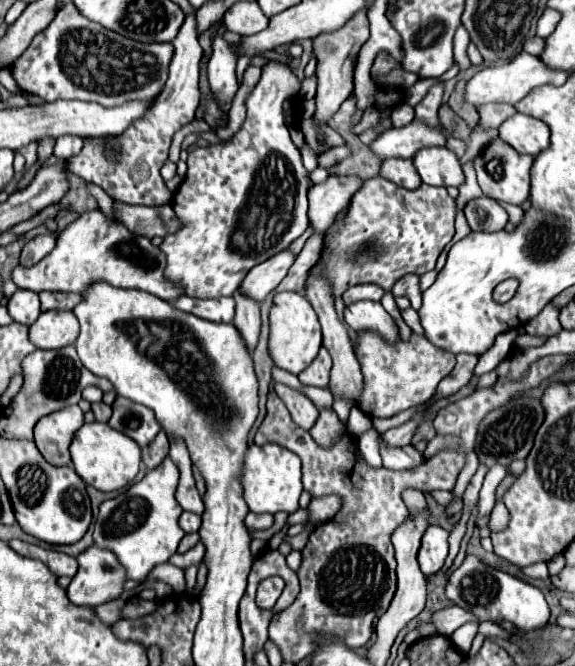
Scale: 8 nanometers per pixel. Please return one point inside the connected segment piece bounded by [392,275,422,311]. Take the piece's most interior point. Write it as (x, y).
(408, 287)

